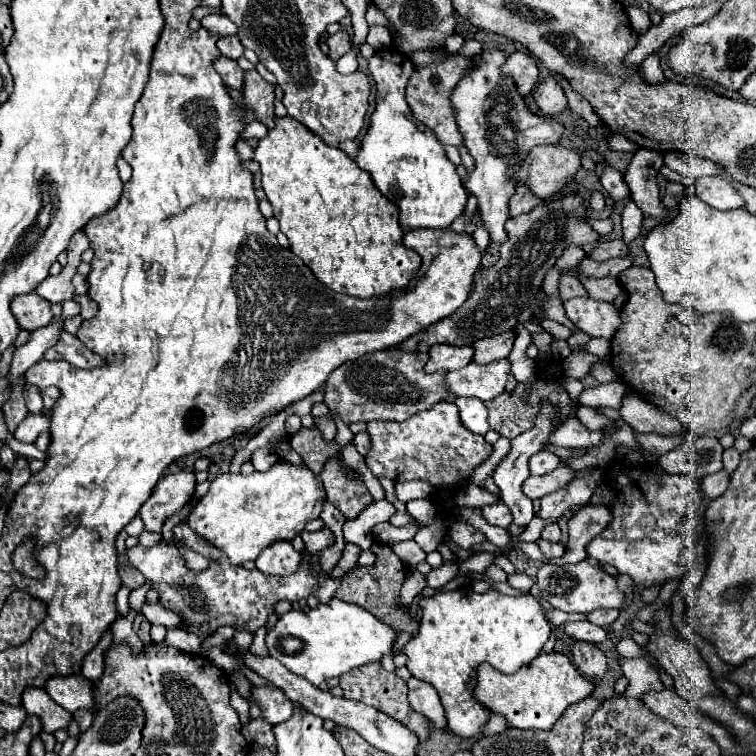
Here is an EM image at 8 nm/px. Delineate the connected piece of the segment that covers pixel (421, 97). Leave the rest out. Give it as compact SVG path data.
M450 57L438 65L430 65L430 67L422 67L422 69L416 69L408 81L408 87L406 87L406 101L414 113L414 117L424 123L428 129L434 131L434 135L438 137L440 143L444 145L462 145L462 137L458 133L458 127L456 127L456 119L454 119L454 113L452 113L452 107L450 107L450 93L454 89L454 85L458 83L458 79L464 75L464 71L468 67L474 65L478 57Z

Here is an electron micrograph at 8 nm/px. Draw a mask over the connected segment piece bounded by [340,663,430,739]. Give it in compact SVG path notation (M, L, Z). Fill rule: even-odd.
M380 663L364 665L364 669L354 669L352 673L346 673L344 677L340 677L340 687L344 689L344 697L362 701L366 705L372 705L374 709L378 709L378 711L394 717L396 721L402 721L410 731L414 731L418 735L418 739L428 739L430 737L428 719L420 717L418 713L414 713L410 709L410 705L408 705L406 683L400 677L396 677L396 673L388 673Z

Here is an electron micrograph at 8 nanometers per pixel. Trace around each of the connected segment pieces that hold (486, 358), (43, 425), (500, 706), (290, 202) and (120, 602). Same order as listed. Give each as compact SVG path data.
M506 331L506 333L498 333L492 337L484 337L480 341L474 343L474 359L476 363L490 363L496 361L500 357L508 357L512 347L514 347L514 339L516 333L514 331Z
M28 415L18 427L16 427L16 439L24 443L34 443L40 431L48 431L48 417L46 415Z
M542 653L530 665L524 665L514 675L506 675L490 667L488 663L480 665L478 669L478 685L476 685L476 699L484 707L494 713L506 715L512 727L520 729L552 729L554 723L562 717L562 713L582 699L586 699L594 691L594 683L584 677L564 653Z
M276 117L274 129L254 147L254 161L260 163L262 189L274 207L274 217L280 221L280 231L288 237L290 249L316 275L318 281L336 293L352 297L374 297L402 289L420 267L420 255L402 245L402 227L398 223L398 209L388 201L370 179L370 173L360 169L356 161L344 155L338 147L324 145L316 133L300 125L292 117Z
M122 585L122 589L118 591L116 595L116 609L118 609L118 615L126 617L130 613L130 607L128 607L128 595L130 595L130 589Z

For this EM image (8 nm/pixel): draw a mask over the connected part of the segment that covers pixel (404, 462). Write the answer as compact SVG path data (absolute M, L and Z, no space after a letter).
M450 401L434 405L432 409L410 417L408 421L370 421L366 427L372 449L366 455L368 469L378 477L386 477L392 481L412 481L420 479L430 483L436 489L436 503L442 509L442 515L450 517L456 509L456 491L462 491L464 481L474 475L476 467L480 467L494 447L486 443L484 435L476 435L468 431L460 423L458 407Z

